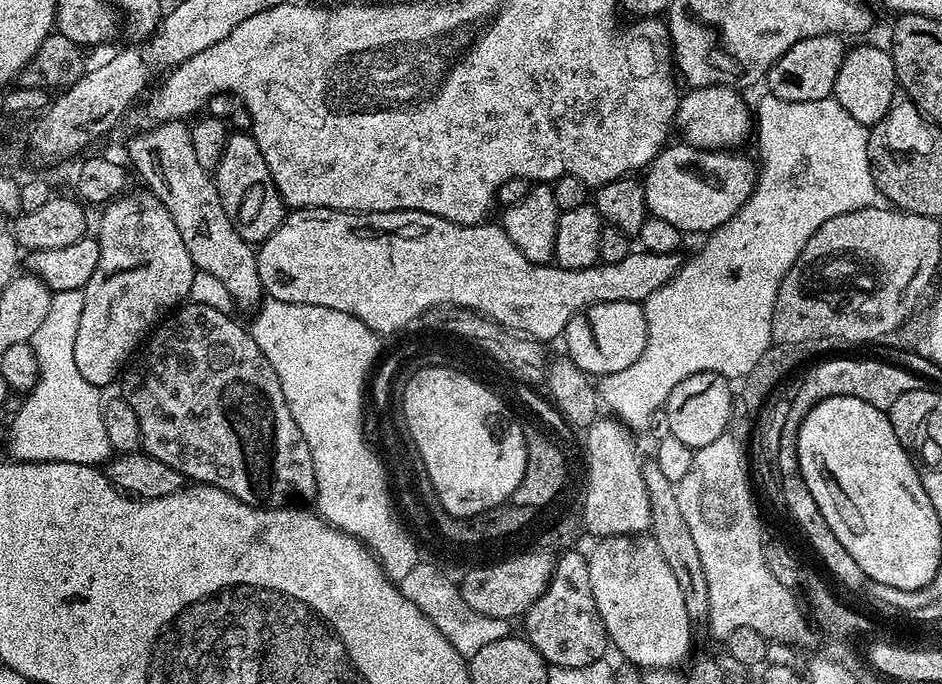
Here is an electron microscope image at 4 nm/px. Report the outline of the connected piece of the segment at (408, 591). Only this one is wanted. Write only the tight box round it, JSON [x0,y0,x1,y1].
[398,563,512,660]

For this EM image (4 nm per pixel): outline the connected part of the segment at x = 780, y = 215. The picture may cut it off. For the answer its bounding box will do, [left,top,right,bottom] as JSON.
[598,94,877,429]

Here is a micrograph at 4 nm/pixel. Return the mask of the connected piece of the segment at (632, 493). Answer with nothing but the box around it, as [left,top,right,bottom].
[583,418,652,538]

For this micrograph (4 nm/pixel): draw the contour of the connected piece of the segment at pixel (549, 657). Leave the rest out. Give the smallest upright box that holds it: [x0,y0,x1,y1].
[522,550,610,667]

